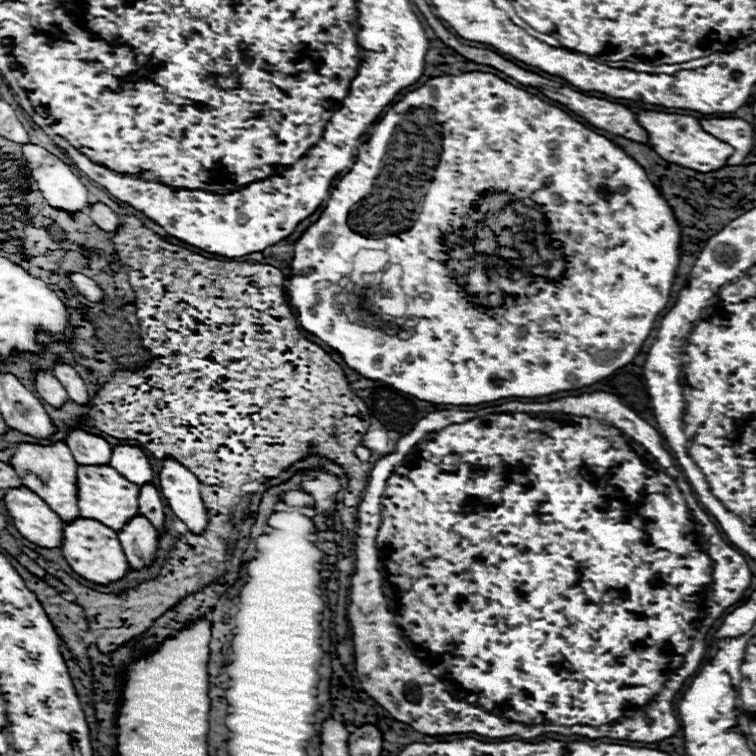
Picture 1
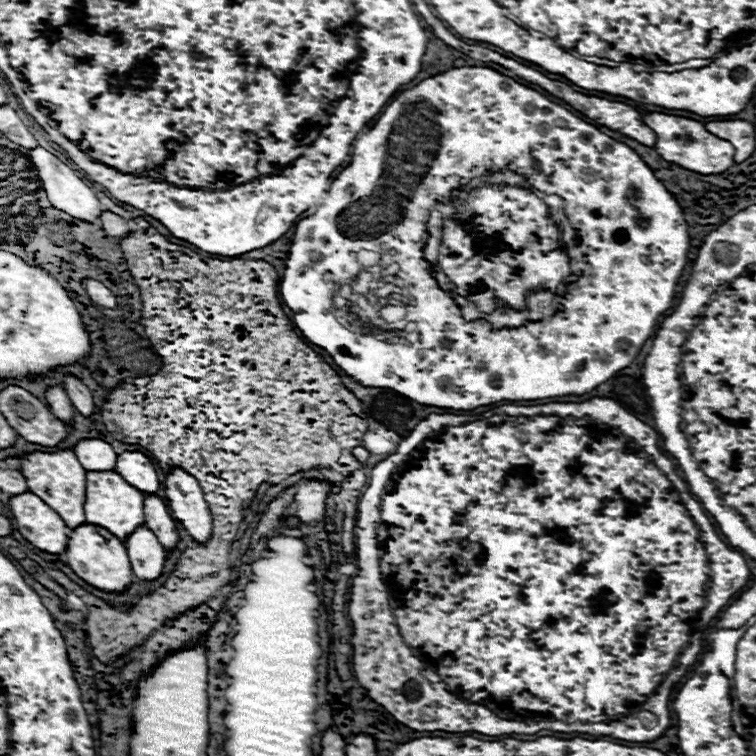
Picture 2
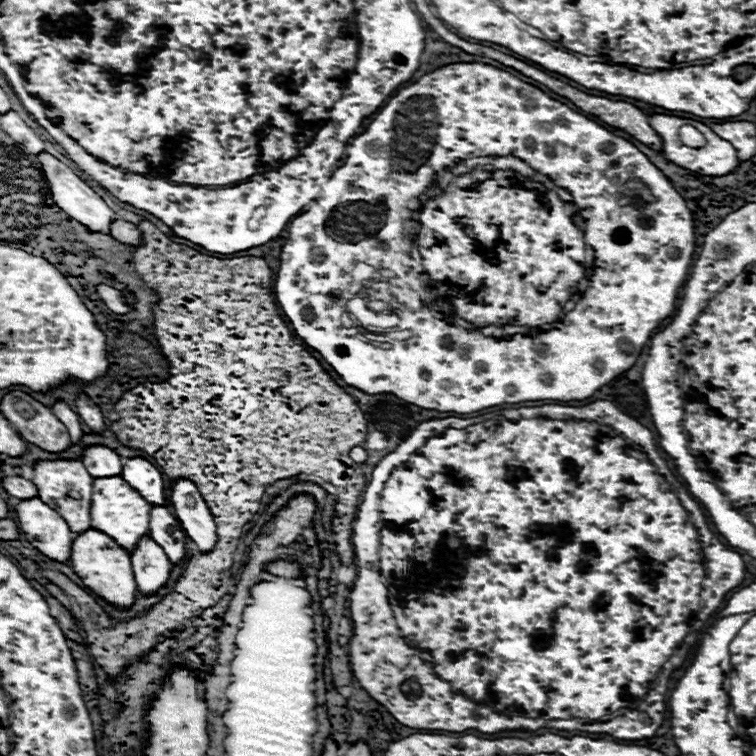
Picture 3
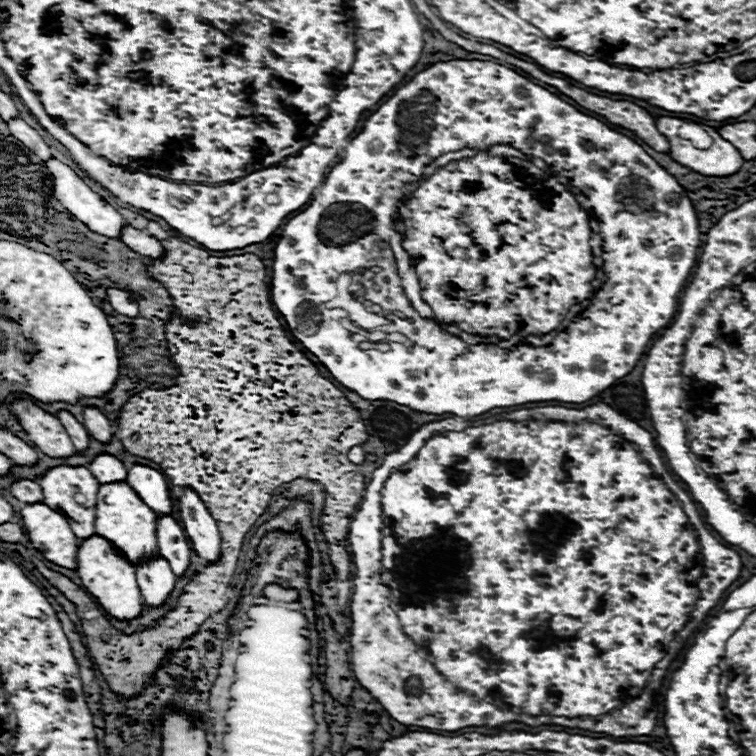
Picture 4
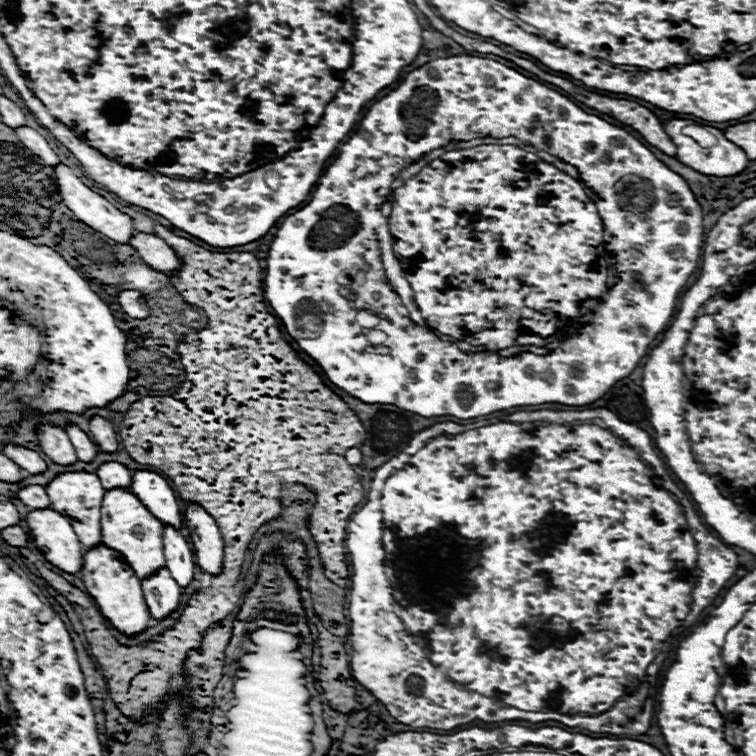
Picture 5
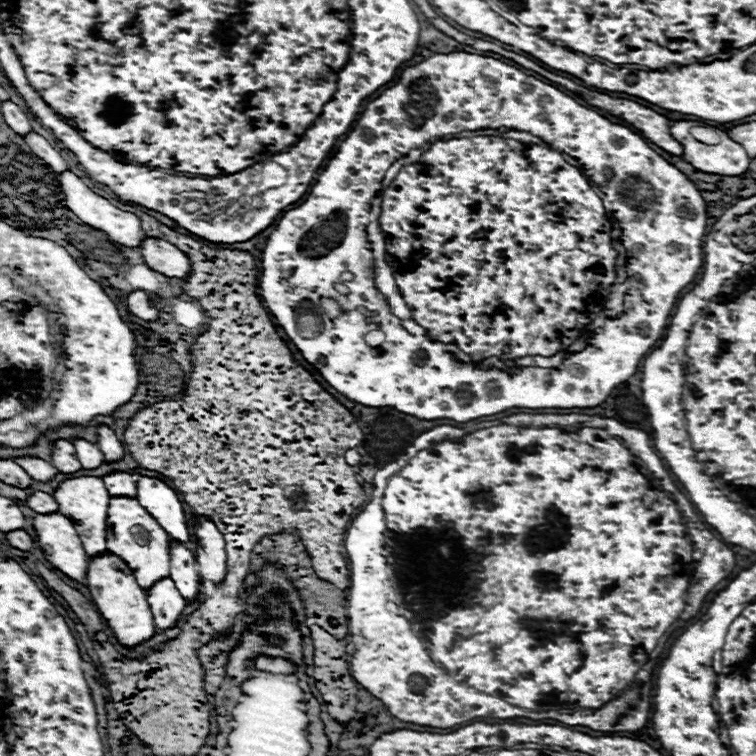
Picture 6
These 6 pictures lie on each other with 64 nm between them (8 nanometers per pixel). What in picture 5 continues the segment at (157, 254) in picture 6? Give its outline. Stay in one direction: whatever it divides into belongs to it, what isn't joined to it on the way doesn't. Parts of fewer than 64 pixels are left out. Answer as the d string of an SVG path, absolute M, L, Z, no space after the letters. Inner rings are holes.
M136 232L128 244L134 246L134 250L140 254L140 258L158 272L172 272L178 268L178 258L176 258L174 250L162 238L154 236L154 234Z

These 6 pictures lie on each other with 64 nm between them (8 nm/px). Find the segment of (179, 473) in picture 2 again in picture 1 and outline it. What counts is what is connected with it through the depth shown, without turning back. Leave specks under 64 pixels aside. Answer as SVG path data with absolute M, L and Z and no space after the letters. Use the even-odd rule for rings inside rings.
M164 458L162 468L158 472L160 494L172 512L194 530L194 534L202 534L208 524L208 514L200 496L198 478L174 458Z

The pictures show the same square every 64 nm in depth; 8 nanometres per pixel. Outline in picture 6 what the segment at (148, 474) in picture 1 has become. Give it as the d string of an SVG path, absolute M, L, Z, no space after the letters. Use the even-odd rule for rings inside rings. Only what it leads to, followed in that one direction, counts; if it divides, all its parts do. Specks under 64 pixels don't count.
M138 476L136 482L136 498L154 514L158 524L174 538L180 542L190 540L188 524L182 512L182 504L178 494L160 478L150 478L150 476Z

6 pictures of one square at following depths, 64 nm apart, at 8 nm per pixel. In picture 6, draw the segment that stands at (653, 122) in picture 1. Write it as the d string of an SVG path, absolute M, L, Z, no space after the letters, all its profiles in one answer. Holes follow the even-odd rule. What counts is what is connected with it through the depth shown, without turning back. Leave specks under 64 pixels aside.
M690 120L672 122L670 134L684 146L682 158L690 162L696 170L702 170L706 174L718 174L718 176L738 176L748 170L750 156L740 144L730 140L726 132L718 130L720 144L706 146L688 134L688 128L692 126L696 126L696 122Z

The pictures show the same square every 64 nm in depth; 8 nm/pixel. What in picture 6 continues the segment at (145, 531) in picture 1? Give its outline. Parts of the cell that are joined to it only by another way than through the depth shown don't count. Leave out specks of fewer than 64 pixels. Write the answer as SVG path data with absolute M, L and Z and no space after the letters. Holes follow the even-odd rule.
M170 576L158 580L156 584L146 590L146 600L150 602L150 610L154 614L154 622L158 628L172 628L186 608L182 594L176 590Z

